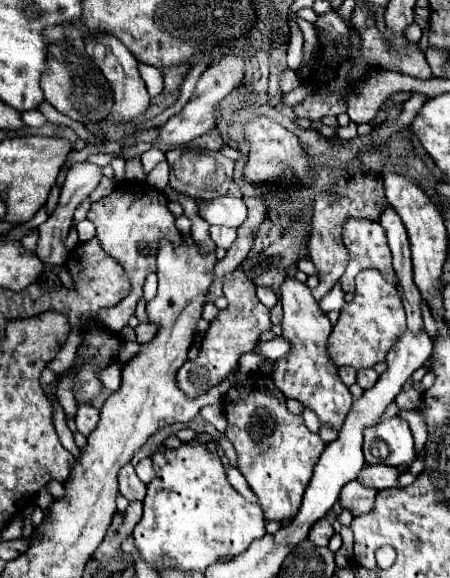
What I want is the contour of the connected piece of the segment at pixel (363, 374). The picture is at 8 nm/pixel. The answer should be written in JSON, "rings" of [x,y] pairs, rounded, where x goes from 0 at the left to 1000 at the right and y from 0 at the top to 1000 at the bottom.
{"rings":[[[818,637],[818,640],[796,640],[791,664],[796,664],[796,668],[804,668],[809,675],[813,675],[813,671],[827,671],[827,668],[836,664],[836,657],[840,657],[836,640],[827,640],[827,637]]]}

